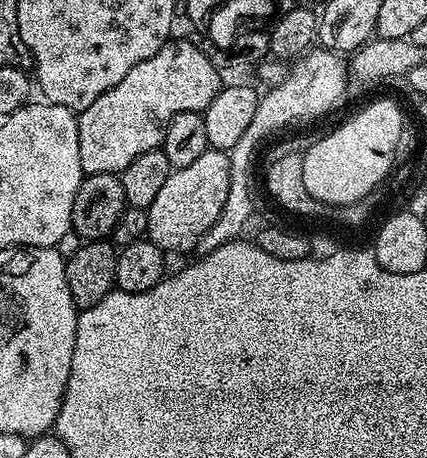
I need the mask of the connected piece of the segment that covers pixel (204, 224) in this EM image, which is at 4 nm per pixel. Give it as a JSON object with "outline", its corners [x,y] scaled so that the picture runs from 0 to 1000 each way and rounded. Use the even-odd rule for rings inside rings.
{"outline":[[[487,328],[445,362],[412,367],[386,389],[386,406],[358,432],[344,465],[342,522],[356,524],[384,552],[438,550],[508,480],[536,413],[539,345],[529,332]]]}

